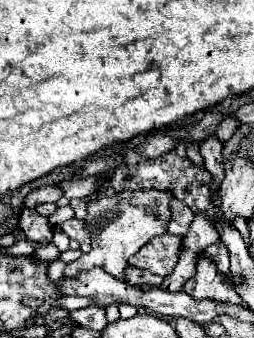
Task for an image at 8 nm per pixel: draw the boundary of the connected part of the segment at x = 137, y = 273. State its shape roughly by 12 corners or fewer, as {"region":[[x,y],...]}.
{"region":[[135,267],[125,269],[129,285],[161,287],[163,279]]}

